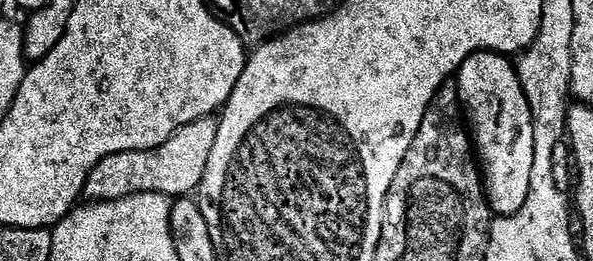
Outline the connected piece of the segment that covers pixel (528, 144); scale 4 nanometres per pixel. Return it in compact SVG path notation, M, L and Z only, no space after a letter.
M481 50L461 64L457 81L459 101L465 111L491 213L495 216L515 214L529 197L535 151L533 116L521 88L519 71L510 57L496 54L494 50Z

